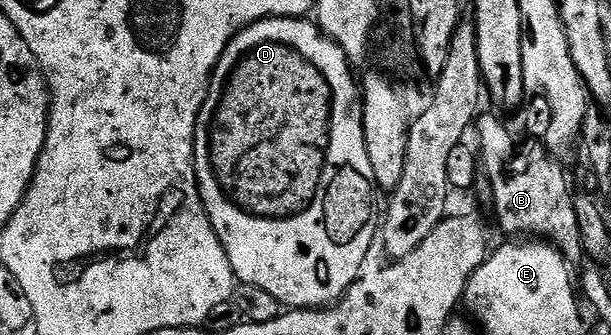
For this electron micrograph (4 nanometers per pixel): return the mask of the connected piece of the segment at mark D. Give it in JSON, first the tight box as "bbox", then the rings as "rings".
{"bbox":[195,18,377,309],"rings":[[[310,18],[256,19],[254,23],[232,35],[218,65],[212,70],[201,99],[199,115],[195,118],[195,179],[199,182],[199,196],[229,257],[229,265],[235,270],[236,280],[239,283],[257,285],[257,289],[265,289],[269,297],[273,297],[287,309],[321,309],[342,299],[352,283],[359,278],[359,266],[362,265],[363,258],[367,255],[367,246],[371,243],[367,226],[371,223],[371,198],[377,192],[377,187],[373,182],[375,174],[365,145],[361,87],[350,66],[352,64],[342,48]]]}

